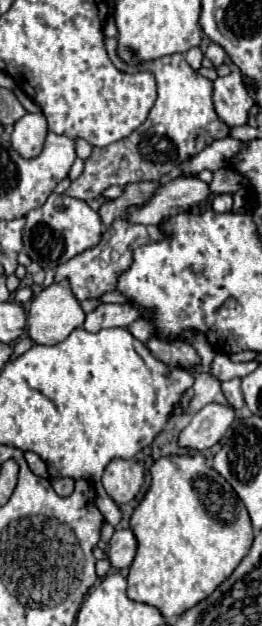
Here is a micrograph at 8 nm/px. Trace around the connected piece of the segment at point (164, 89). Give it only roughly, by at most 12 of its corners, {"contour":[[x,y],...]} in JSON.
{"contour":[[184,55],[128,67],[152,71],[158,97],[128,139],[92,147],[68,195],[158,181],[228,137],[212,81]]}

